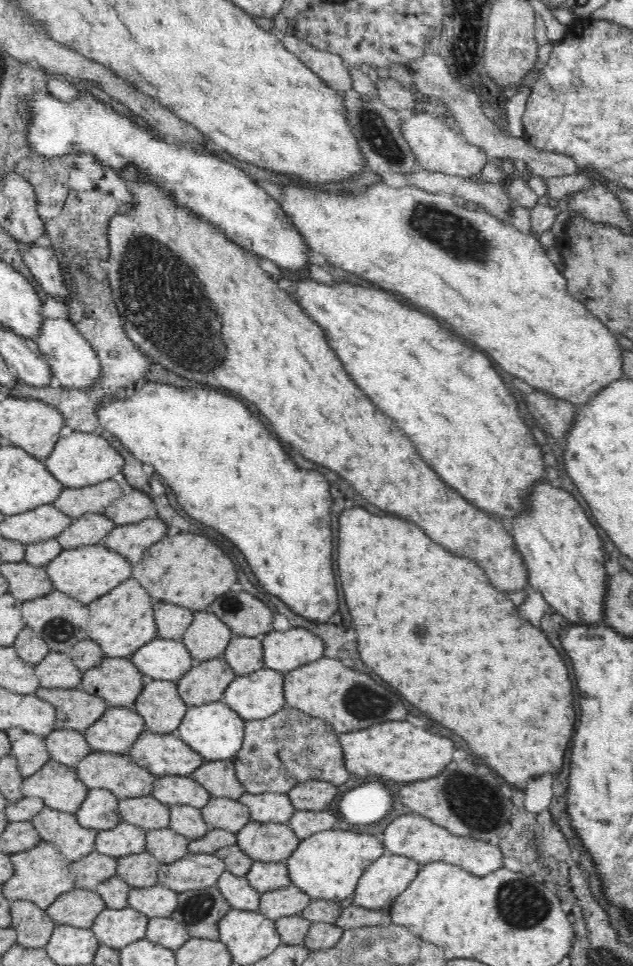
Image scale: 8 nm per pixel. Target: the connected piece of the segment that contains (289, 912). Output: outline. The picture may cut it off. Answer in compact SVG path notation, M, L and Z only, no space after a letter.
M292 884L259 894L258 911L273 921L282 916L296 916L311 903L306 893Z

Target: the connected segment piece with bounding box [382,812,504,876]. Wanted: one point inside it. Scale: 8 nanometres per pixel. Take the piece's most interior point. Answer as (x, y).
(413, 836)

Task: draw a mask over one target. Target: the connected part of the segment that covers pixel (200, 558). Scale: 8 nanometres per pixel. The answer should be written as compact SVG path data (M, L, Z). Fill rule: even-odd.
M176 534L176 536L158 540L147 547L142 560L131 567L131 576L134 577L143 590L154 600L172 605L182 606L194 612L206 611L220 595L227 594L232 584L238 582L238 572L230 556L222 552L218 546L214 546L208 538L196 536L196 534Z

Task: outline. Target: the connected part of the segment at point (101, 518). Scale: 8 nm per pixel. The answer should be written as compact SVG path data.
M84 513L81 518L74 519L71 526L68 526L55 540L62 545L63 549L98 545L112 528L116 525L105 515L98 513Z

